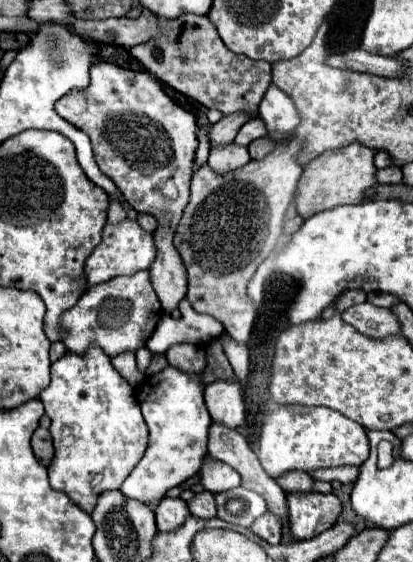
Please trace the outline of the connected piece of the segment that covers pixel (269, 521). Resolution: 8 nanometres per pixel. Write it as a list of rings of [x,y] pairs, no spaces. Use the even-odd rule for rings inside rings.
[[[266,512],[264,516],[260,516],[252,524],[252,532],[262,540],[266,540],[268,544],[280,544],[282,540],[282,524],[272,512]]]

